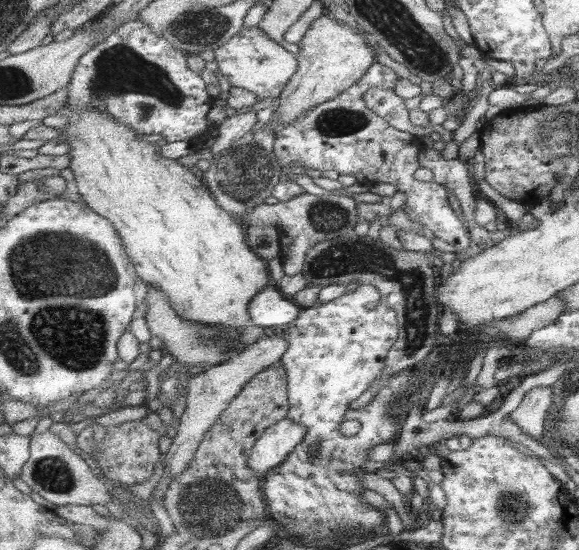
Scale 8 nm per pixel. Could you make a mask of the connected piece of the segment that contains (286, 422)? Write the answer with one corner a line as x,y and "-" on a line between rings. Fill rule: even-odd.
289,417
271,425
254,445
250,457
250,468
258,476
266,476
272,468
284,463
299,443
306,437
306,426

